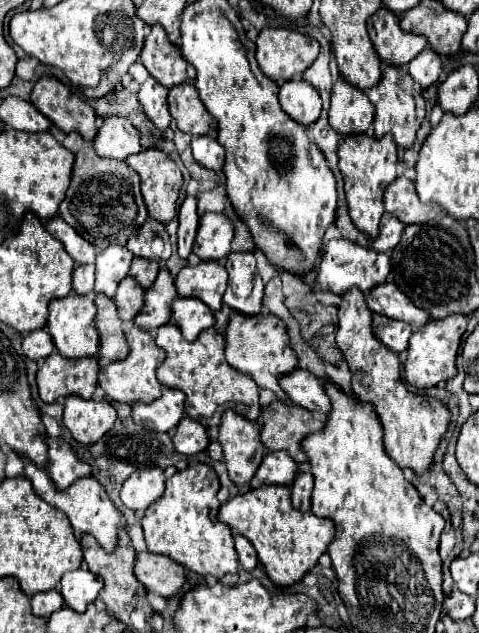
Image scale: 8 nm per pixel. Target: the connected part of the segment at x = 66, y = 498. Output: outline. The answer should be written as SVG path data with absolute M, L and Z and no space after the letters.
M24 457L24 463L26 463L26 477L32 481L36 493L52 507L60 509L66 513L66 517L70 519L72 523L72 529L76 533L76 537L80 535L92 535L108 553L114 553L116 551L116 541L118 541L118 533L122 529L128 527L126 523L126 517L122 515L122 511L110 501L104 485L96 479L96 477L86 477L86 479L80 479L76 481L72 487L68 487L66 491L60 491L54 487L54 483L50 481L46 469L38 469L30 459Z

